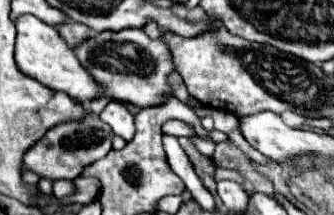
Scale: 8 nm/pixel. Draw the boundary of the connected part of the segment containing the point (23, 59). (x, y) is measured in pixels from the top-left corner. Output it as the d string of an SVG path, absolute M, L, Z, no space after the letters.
M22 16L16 20L16 64L18 68L32 76L34 80L42 82L52 90L66 92L74 102L84 104L104 96L104 88L94 80L94 76L78 62L72 48L62 40L54 26L42 24L36 16Z

